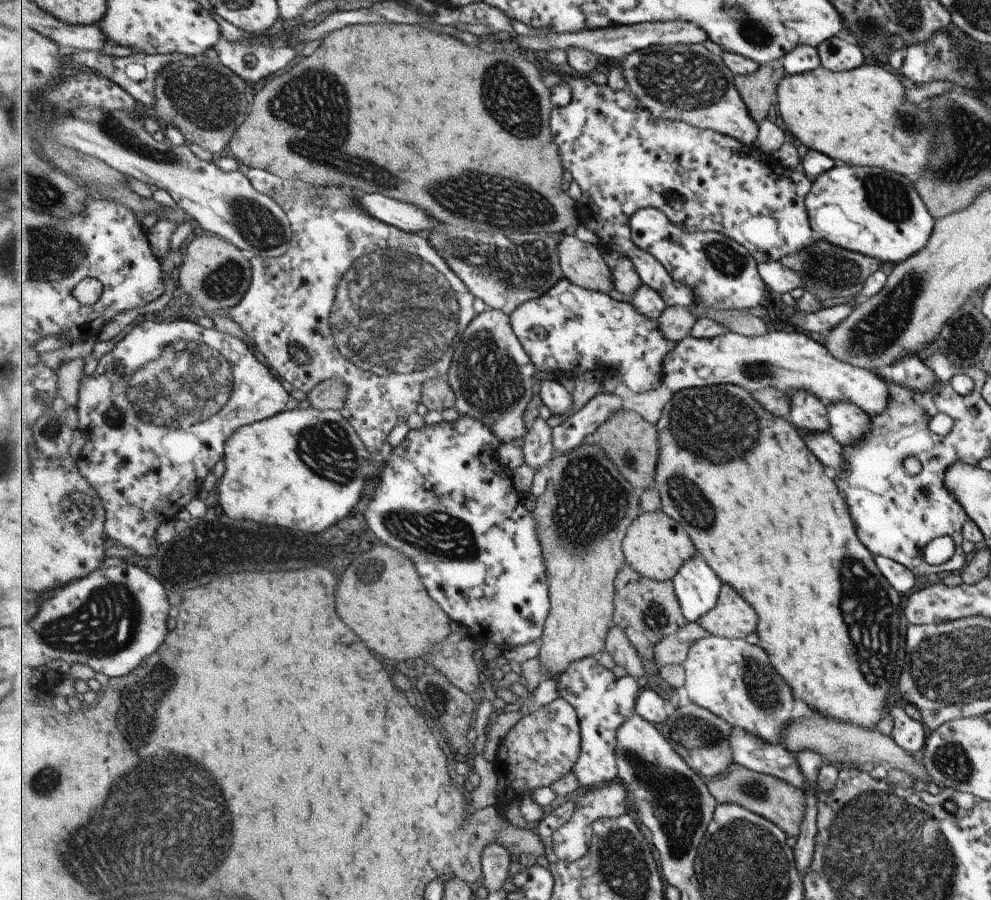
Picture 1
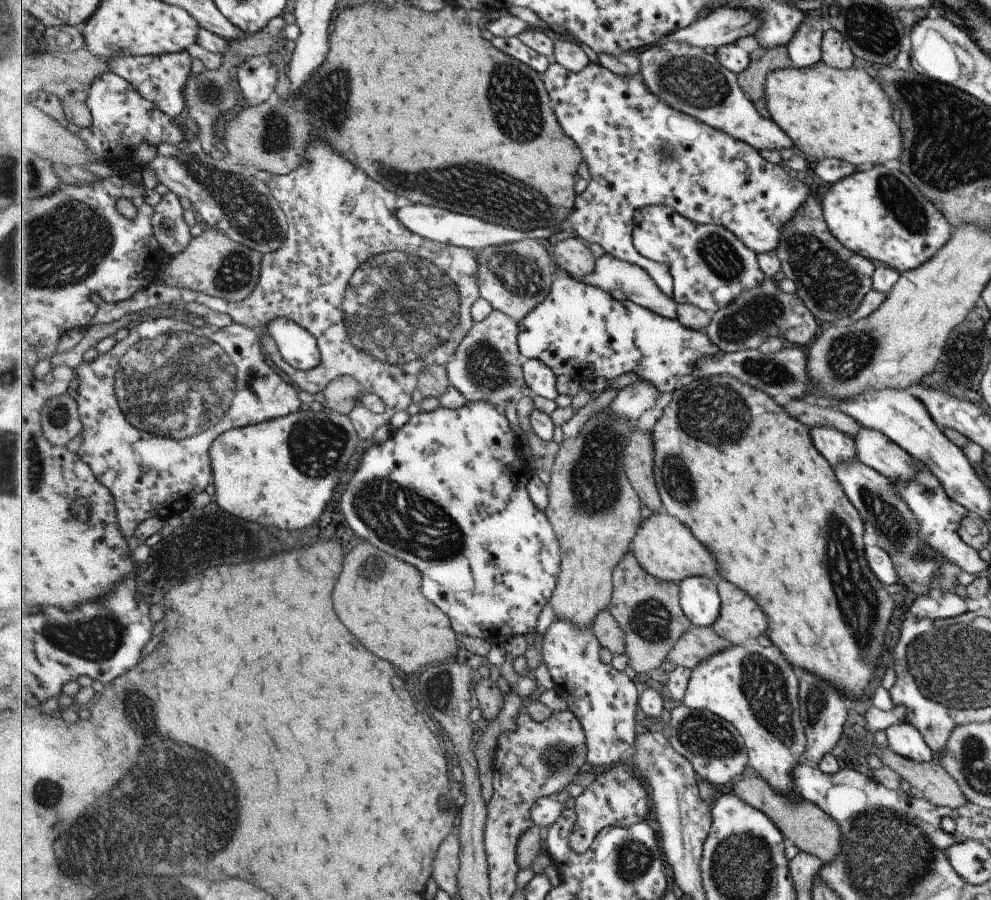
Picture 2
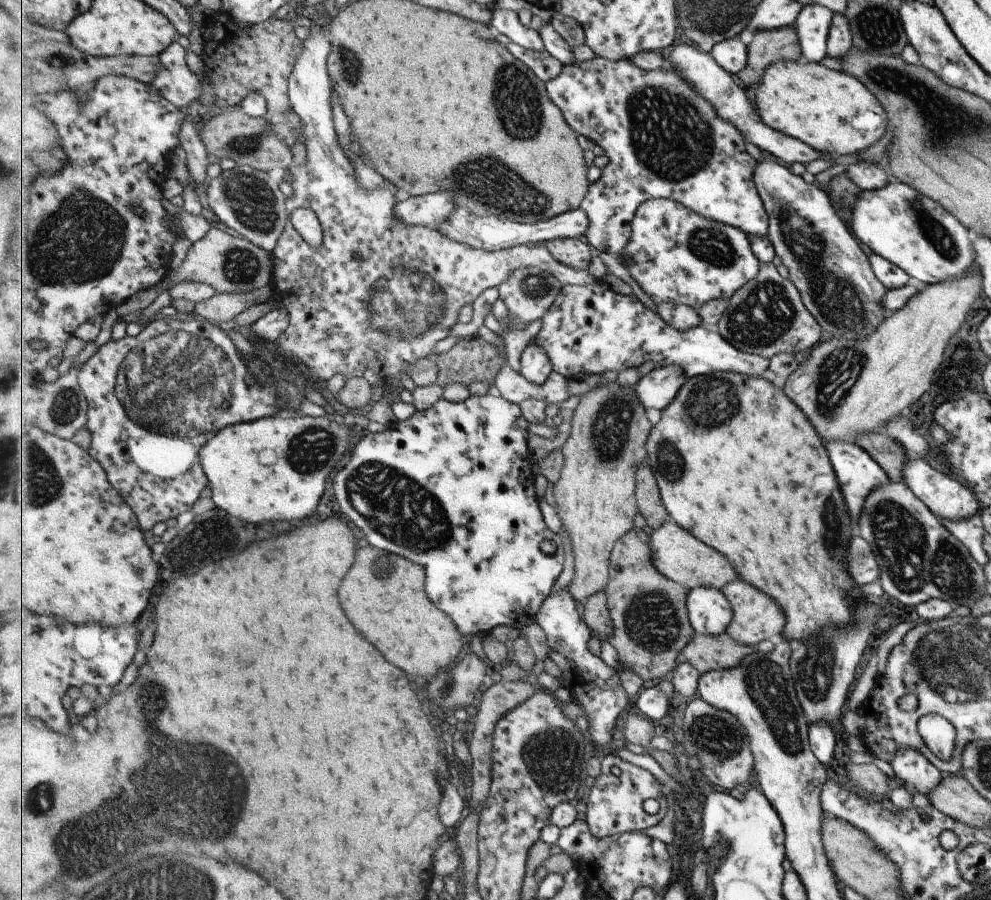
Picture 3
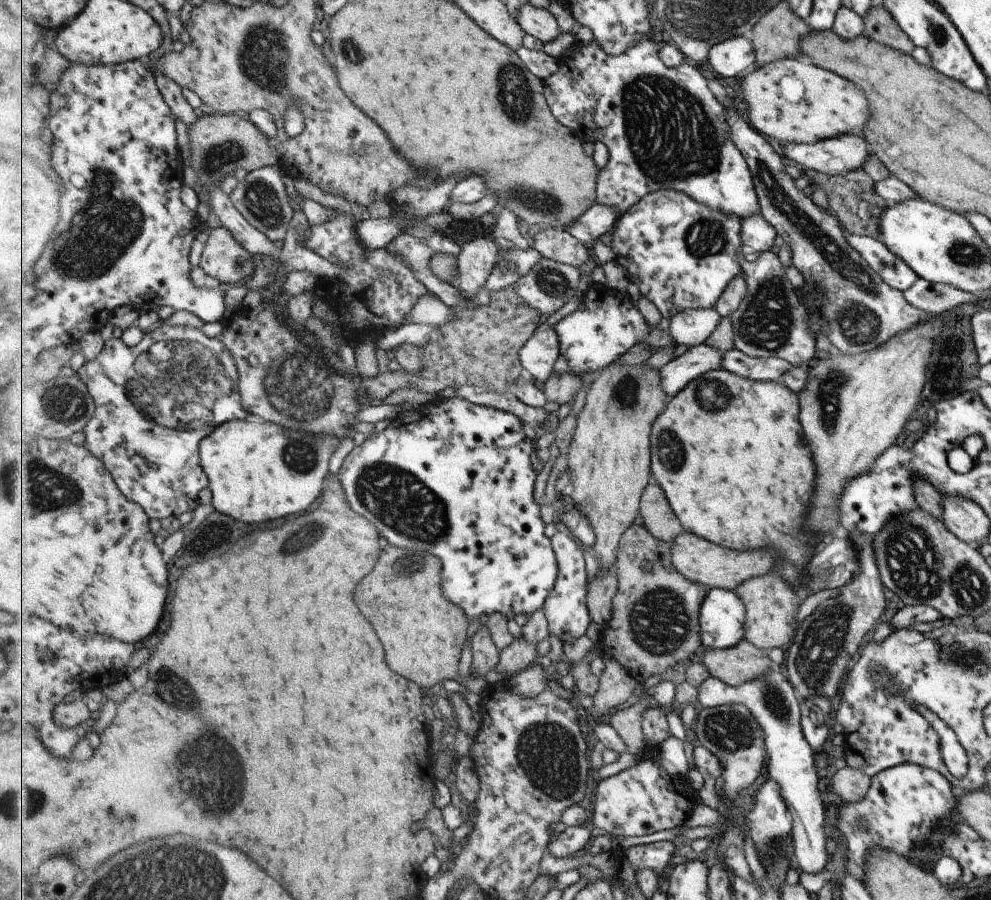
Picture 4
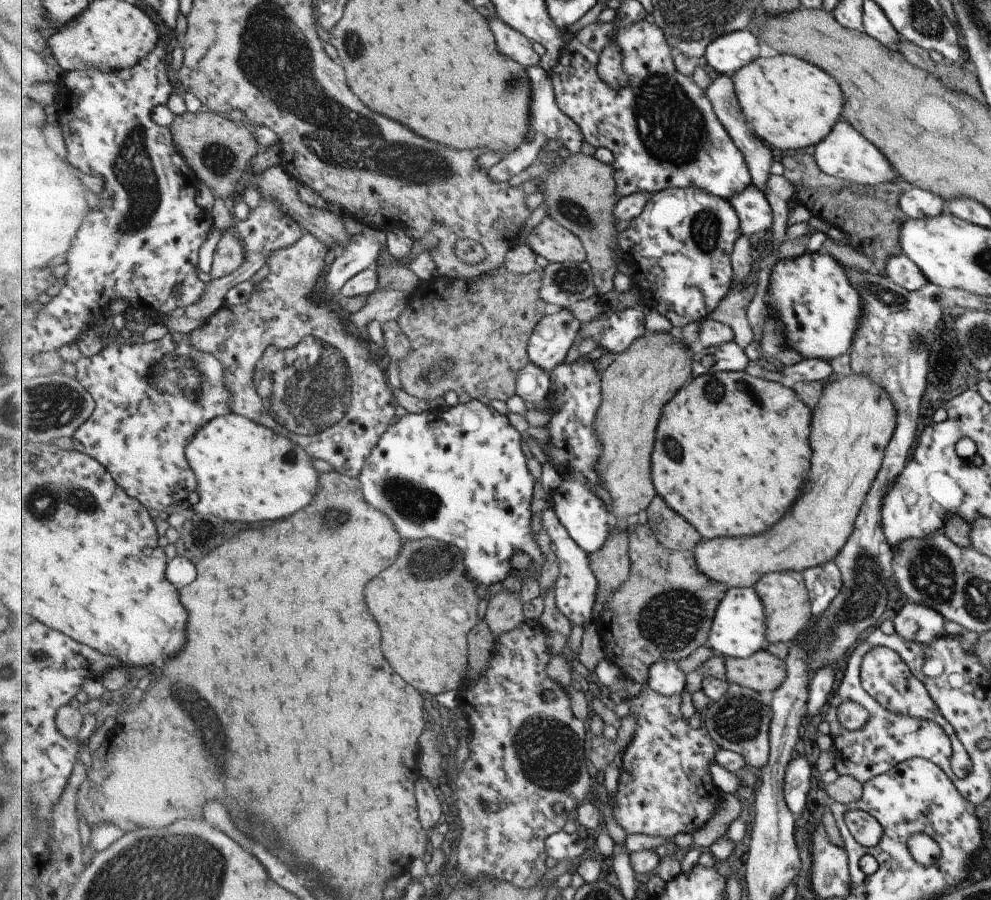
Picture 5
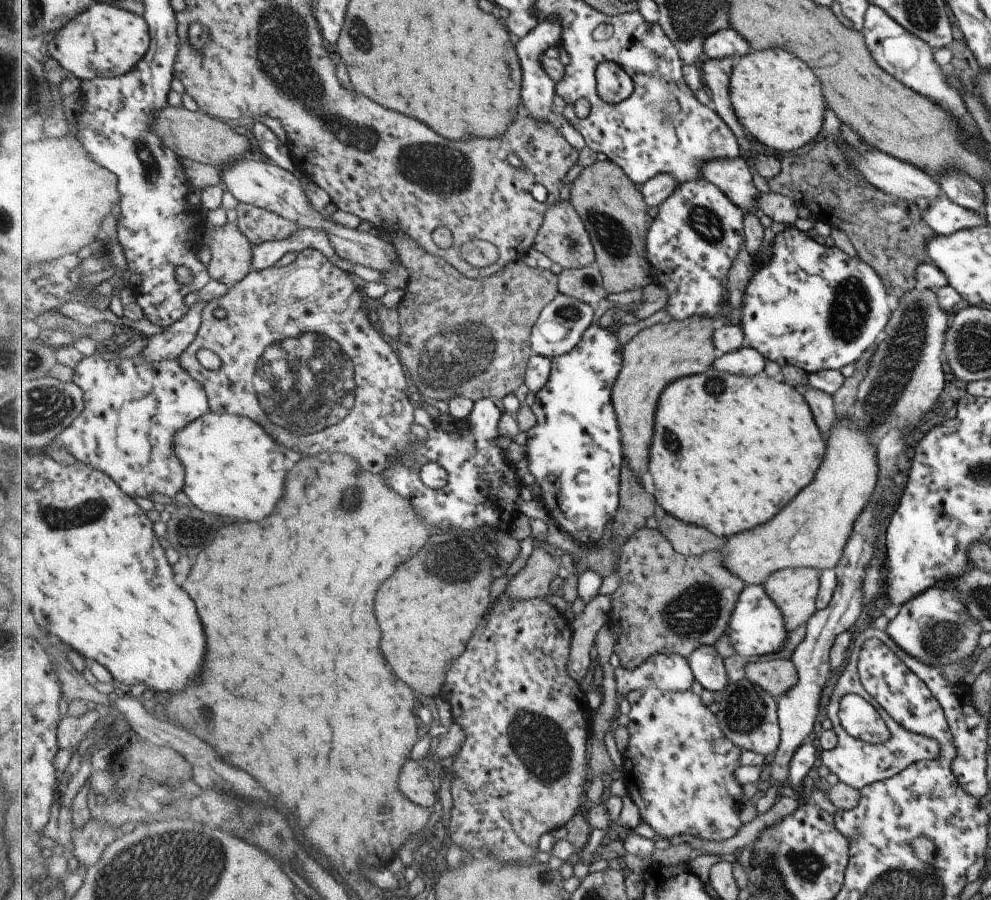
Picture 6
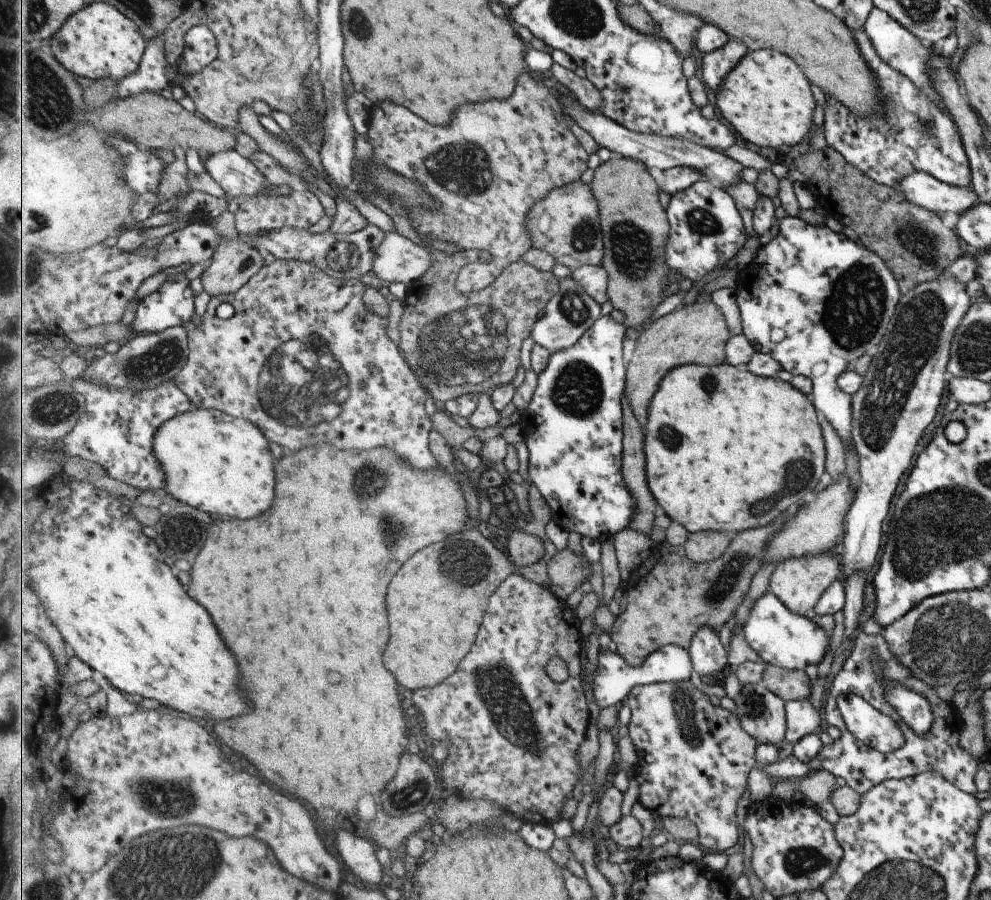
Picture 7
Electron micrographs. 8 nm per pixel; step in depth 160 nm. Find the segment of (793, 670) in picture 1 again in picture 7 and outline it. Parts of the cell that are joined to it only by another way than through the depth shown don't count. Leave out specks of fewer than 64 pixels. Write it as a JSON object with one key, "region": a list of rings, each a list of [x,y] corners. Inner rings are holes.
{"region":[[[689,363],[670,370],[662,380],[658,393],[651,403],[651,418],[647,422],[647,442],[645,442],[645,456],[647,456],[646,473],[648,483],[658,504],[666,514],[666,521],[675,521],[681,524],[688,532],[701,531],[744,532],[747,530],[767,527],[775,518],[785,512],[789,506],[799,506],[799,502],[809,497],[815,490],[823,470],[823,442],[817,422],[817,414],[802,392],[797,392],[787,382],[779,378],[761,377],[742,367],[735,367],[731,363],[720,365],[700,365]]]}

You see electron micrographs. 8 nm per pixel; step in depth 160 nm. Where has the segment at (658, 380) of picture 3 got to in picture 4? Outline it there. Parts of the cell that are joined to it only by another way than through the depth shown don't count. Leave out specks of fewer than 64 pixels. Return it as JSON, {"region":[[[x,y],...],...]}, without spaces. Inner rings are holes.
{"region":[[[702,345],[689,349],[680,357],[675,357],[669,364],[661,368],[661,386],[665,394],[674,397],[679,394],[695,378],[719,370],[723,366],[723,354],[727,351],[717,350]]]}

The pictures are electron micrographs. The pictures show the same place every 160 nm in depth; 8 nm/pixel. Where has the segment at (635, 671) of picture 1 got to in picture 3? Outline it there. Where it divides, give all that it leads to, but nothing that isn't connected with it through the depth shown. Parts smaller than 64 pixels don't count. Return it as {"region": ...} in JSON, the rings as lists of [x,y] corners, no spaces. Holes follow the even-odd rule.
{"region":[[[599,592],[585,603],[584,620],[590,627],[593,636],[599,640],[609,640],[615,632],[615,624],[611,618],[606,592]]]}

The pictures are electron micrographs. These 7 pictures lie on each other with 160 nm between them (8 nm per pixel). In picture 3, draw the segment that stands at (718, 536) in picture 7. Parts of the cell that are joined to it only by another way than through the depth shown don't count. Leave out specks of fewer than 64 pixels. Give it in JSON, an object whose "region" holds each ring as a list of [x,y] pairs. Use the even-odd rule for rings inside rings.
{"region":[[[643,462],[638,471],[636,498],[639,513],[646,519],[648,530],[657,530],[670,519],[655,476],[649,462]]]}

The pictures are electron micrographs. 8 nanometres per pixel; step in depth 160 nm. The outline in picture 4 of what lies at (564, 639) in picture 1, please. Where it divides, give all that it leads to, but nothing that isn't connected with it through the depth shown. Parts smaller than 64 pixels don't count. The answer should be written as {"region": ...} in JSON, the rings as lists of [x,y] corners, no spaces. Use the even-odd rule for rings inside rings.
{"region":[[[612,362],[593,382],[587,392],[586,404],[578,415],[575,438],[568,454],[568,470],[570,482],[573,484],[571,498],[590,518],[596,532],[596,545],[593,555],[604,569],[617,565],[620,556],[620,542],[623,535],[631,528],[635,518],[639,516],[642,496],[653,481],[652,474],[652,442],[651,434],[655,421],[667,408],[670,396],[665,394],[661,386],[661,369],[642,362],[637,365]]]}

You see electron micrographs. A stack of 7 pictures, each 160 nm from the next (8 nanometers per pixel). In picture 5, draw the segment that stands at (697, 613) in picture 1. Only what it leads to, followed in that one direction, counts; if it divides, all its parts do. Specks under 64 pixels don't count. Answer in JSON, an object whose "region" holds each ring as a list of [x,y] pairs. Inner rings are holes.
{"region":[[[731,587],[720,602],[707,646],[728,657],[750,658],[768,646],[767,616],[754,587]]]}

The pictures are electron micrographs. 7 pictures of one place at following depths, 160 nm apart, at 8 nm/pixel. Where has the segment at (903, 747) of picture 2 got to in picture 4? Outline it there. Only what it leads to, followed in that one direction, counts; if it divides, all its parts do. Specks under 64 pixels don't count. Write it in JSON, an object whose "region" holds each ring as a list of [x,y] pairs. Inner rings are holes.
{"region":[[[913,706],[917,713],[927,720],[927,724],[935,730],[935,734],[939,736],[939,754],[941,760],[945,764],[946,770],[954,778],[963,778],[967,772],[967,756],[963,748],[959,745],[953,730],[940,720],[933,712],[930,712],[923,706]],[[903,762],[875,774],[863,799],[855,803],[842,802],[842,806],[837,807],[837,817],[831,822],[846,844],[845,874],[863,883],[863,860],[871,846],[879,846],[916,861],[918,851],[914,847],[926,845],[934,826],[946,821],[945,814],[953,814],[955,798],[949,782],[928,767]]]}

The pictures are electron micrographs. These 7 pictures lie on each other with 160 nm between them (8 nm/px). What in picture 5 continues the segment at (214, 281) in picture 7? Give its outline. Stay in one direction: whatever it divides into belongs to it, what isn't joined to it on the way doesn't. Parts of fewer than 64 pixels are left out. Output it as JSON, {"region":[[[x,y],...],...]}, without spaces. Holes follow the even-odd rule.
{"region":[[[229,229],[216,245],[210,275],[212,279],[229,277],[242,269],[248,260],[241,238],[234,230]]]}

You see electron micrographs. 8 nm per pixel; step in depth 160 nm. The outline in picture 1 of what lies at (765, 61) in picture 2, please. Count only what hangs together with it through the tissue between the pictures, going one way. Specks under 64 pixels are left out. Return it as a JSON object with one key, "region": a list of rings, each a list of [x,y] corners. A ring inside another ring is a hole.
{"region":[[[777,60],[760,65],[760,69],[753,74],[736,75],[737,90],[758,123],[769,116],[773,104],[778,104],[779,79],[784,74],[782,62]]]}

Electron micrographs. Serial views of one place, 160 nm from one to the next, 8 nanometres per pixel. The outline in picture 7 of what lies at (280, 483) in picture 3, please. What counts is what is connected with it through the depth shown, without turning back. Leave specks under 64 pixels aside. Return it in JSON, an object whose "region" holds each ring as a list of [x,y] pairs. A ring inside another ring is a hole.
{"region":[[[193,408],[167,421],[154,436],[154,451],[163,464],[167,478],[164,492],[182,504],[205,510],[209,514],[231,518],[255,518],[265,514],[275,500],[275,464],[269,450],[270,440],[255,423],[240,419],[222,410]]]}

